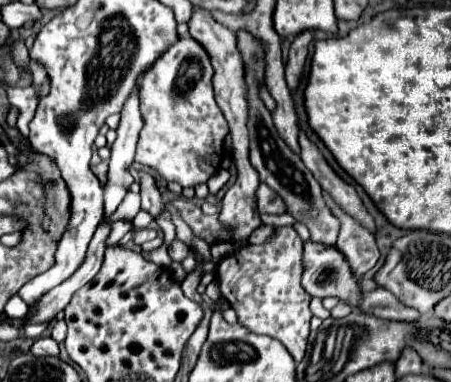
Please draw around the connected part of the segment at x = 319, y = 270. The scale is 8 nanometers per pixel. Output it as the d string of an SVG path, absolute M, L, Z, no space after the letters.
M305 242L301 284L311 296L337 296L347 300L353 308L361 300L361 290L351 276L345 256L337 248L323 244Z

